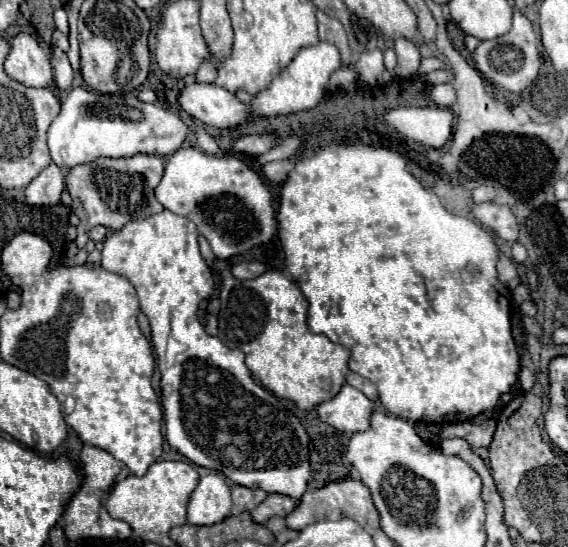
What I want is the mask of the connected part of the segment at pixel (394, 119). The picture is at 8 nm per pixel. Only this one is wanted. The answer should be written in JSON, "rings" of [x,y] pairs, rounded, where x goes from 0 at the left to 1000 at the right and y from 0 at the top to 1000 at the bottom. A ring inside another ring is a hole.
{"rings":[[[690,197],[676,205],[673,219],[680,230],[754,271],[782,271],[799,227],[789,197]]]}

